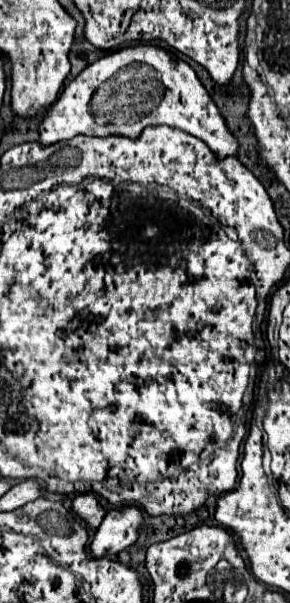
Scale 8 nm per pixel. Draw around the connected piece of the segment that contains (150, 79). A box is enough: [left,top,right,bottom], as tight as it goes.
[37,45,239,159]

